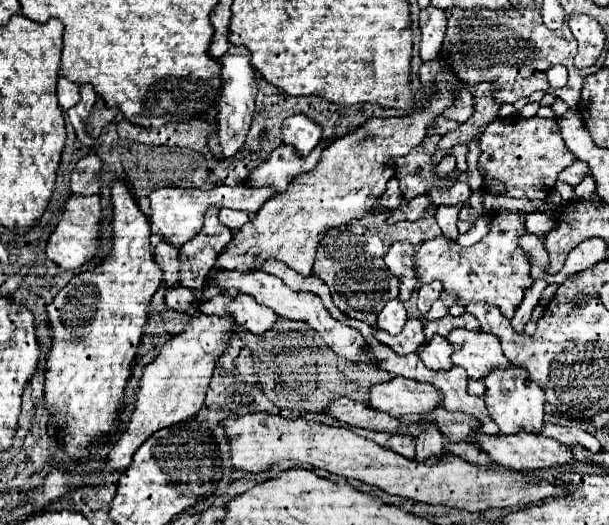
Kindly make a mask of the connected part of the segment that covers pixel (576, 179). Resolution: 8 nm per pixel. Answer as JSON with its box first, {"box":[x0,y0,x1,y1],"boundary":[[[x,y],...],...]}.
{"box":[558,160,588,186],"boundary":[[[576,160],[570,168],[562,170],[558,178],[560,178],[560,180],[564,180],[564,182],[568,182],[570,186],[578,186],[586,176],[588,176],[588,164],[586,164],[586,162]]]}

